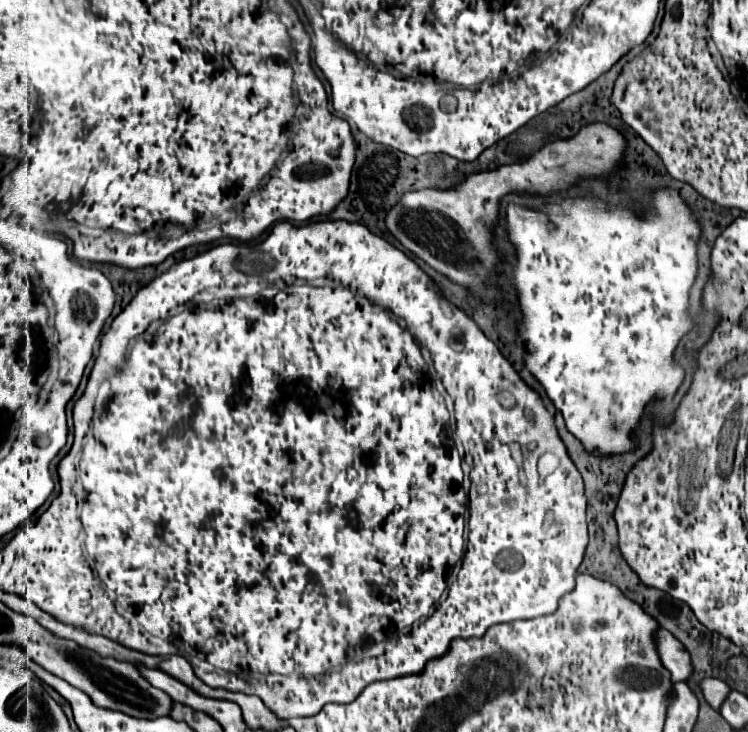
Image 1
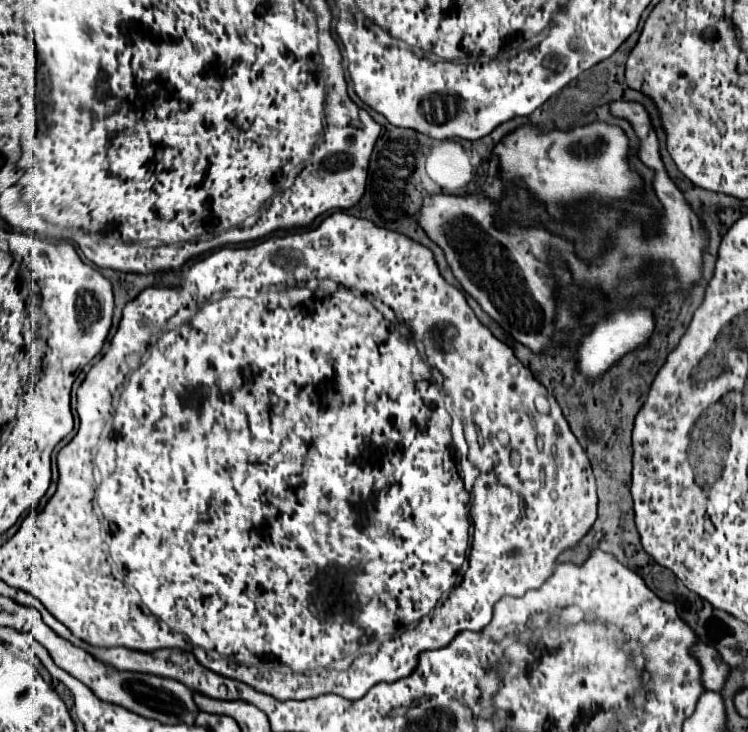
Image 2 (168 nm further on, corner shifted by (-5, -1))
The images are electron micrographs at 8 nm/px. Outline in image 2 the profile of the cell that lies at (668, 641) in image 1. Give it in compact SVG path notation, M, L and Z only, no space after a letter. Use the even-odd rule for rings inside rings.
M705 643L695 645L693 655L697 657L697 661L701 661L705 689L719 693L725 687L727 677L731 675L729 665L723 661L723 657L717 653L717 649L713 649L711 645L705 645Z

